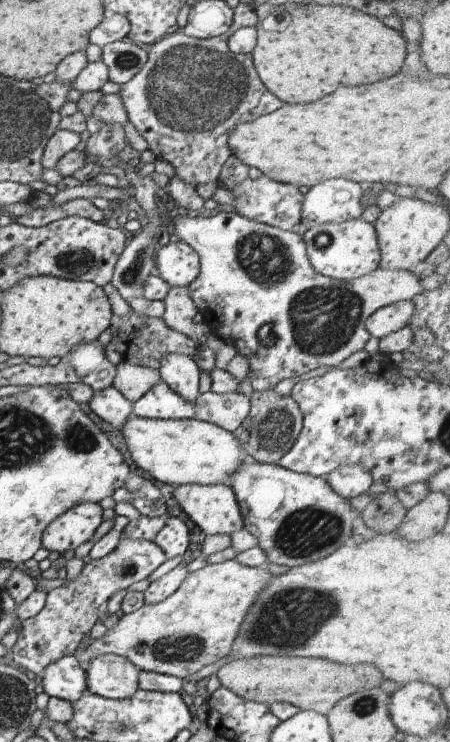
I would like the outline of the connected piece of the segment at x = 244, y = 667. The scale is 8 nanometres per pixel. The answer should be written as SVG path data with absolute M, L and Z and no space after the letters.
M255 657L228 661L217 671L220 685L243 700L265 703L289 703L299 711L313 711L328 717L330 710L340 700L355 694L358 690L380 686L382 674L374 664L358 662L352 666L334 664L328 660L314 658L270 658Z

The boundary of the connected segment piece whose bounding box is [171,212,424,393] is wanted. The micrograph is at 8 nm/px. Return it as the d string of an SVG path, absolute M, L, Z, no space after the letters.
M178 212L172 221L171 232L173 239L186 242L195 253L198 254L199 260L201 261L198 277L187 287L192 301L195 303L197 309L205 315L205 323L216 337L231 344L236 342L236 349L244 348L244 350L246 350L244 356L246 356L245 360L249 365L247 378L254 392L257 391L258 393L273 390L279 382L287 378L294 379L295 377L300 377L319 367L331 369L334 366L338 366L338 364L344 362L344 360L352 354L364 350L365 344L371 338L370 334L365 330L364 322L366 322L374 312L386 306L412 301L418 294L424 292L424 289L422 289L420 285L422 278L416 278L416 276L413 276L410 272L402 270L382 270L382 268L378 268L371 274L350 280L350 282L332 280L326 276L322 276L322 274L318 274L318 272L312 268L302 236L292 231L280 229L279 227L272 227L271 225L246 219L237 213L221 212L211 218L199 218L194 215Z

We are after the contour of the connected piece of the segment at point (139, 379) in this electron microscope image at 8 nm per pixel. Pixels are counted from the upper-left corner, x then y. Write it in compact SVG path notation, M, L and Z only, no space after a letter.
M120 362L116 369L113 388L116 388L130 403L136 403L161 379L157 370L149 370L147 367L130 362Z

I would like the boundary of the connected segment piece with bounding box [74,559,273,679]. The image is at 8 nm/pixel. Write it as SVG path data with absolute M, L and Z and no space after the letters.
M235 559L222 564L209 564L201 570L189 573L169 598L157 604L145 604L139 610L125 614L114 628L108 629L103 638L91 640L88 646L80 644L74 656L84 669L88 668L86 664L92 658L111 653L121 655L141 671L153 671L185 679L229 655L249 606L255 602L257 594L272 577L263 567L246 567Z

